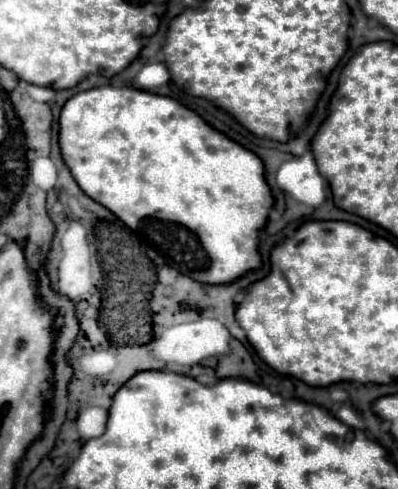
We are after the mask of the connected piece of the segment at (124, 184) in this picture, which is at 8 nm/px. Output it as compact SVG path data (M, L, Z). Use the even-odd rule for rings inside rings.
M98 86L98 88L90 88L90 90L74 94L62 106L58 126L60 126L58 142L60 142L62 160L68 166L68 170L72 172L72 176L78 182L78 186L82 188L82 192L86 196L90 196L92 200L100 202L102 206L106 206L110 212L114 212L128 228L138 232L138 236L144 242L148 240L150 248L154 248L164 258L166 264L170 264L172 268L178 268L180 272L184 272L186 276L190 276L190 278L194 278L198 282L208 282L208 284L228 284L228 282L240 278L244 272L248 272L252 268L260 268L258 232L264 228L268 210L272 208L274 200L272 200L272 192L270 192L270 188L266 186L266 180L264 180L264 164L254 152L244 150L240 144L228 140L224 134L210 128L196 112L182 106L180 102L176 102L176 100L172 100L168 96L158 96L158 94L152 94L152 92L146 92L146 90L126 88L126 86L122 86L122 88Z

